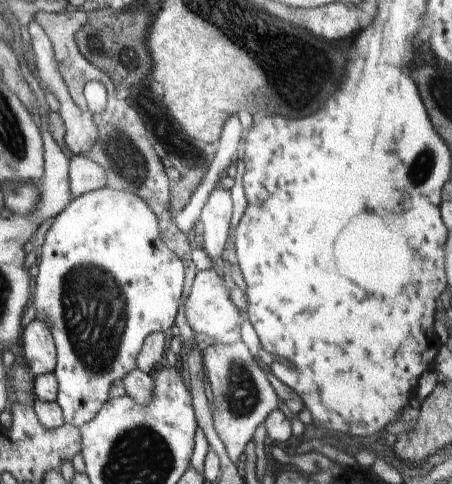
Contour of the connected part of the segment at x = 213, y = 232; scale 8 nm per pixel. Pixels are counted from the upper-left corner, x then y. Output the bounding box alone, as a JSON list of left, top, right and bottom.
[199,186,232,262]

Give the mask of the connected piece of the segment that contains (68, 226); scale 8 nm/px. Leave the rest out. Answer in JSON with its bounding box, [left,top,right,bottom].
[30,188,185,427]

